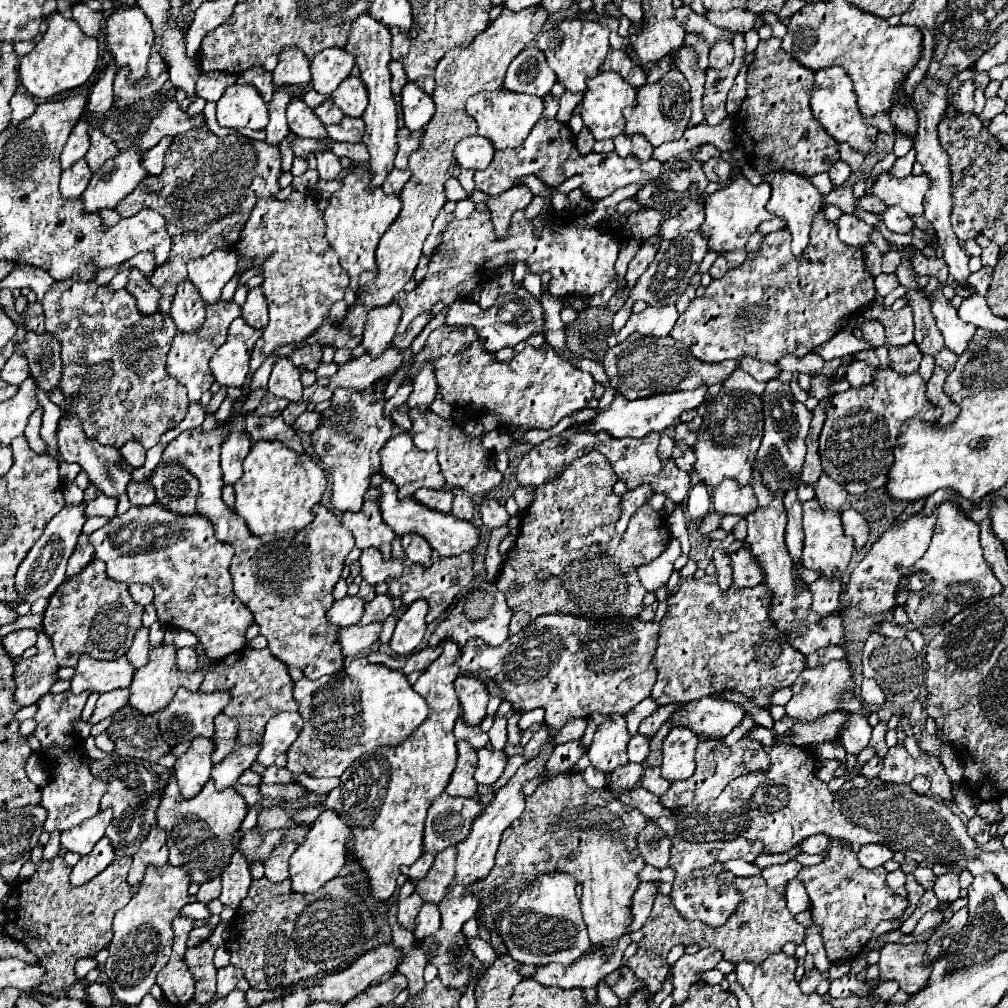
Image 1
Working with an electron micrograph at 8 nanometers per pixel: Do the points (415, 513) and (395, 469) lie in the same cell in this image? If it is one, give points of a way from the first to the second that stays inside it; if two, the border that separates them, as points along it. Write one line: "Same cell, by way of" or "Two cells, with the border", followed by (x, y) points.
Two cells, with the border (380, 472), (393, 481), (394, 487), (398, 488), (398, 497), (400, 499), (409, 496), (413, 497)

